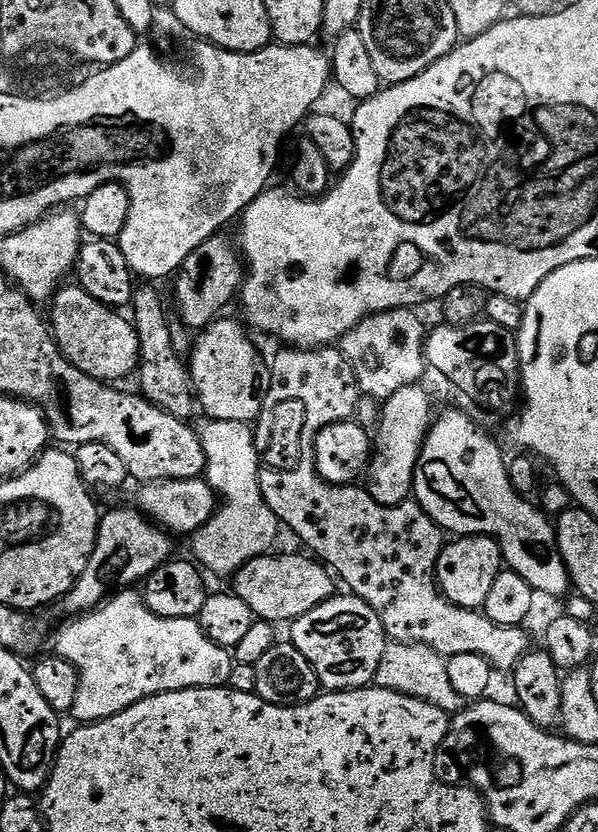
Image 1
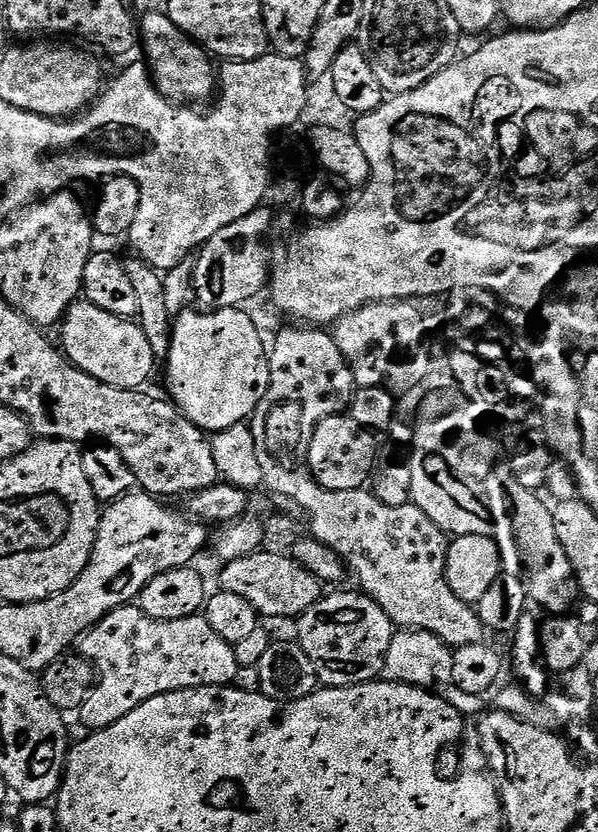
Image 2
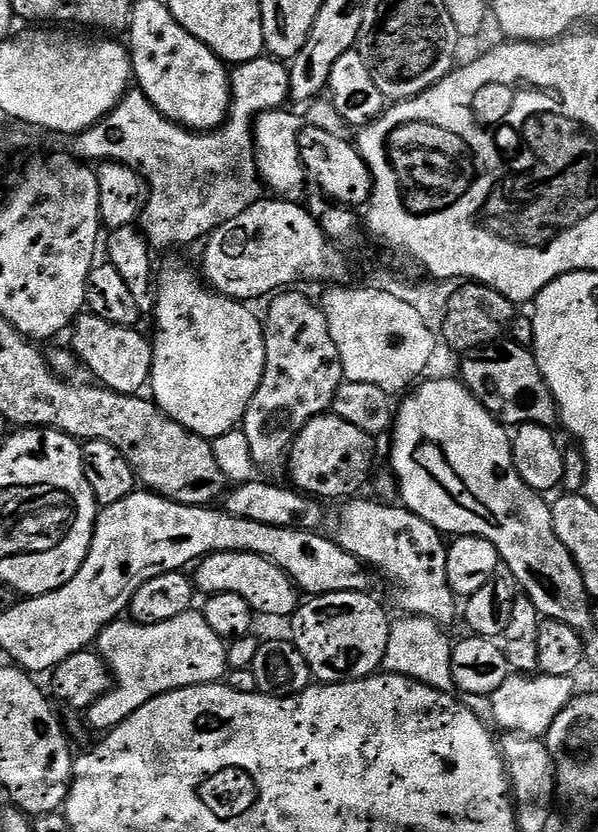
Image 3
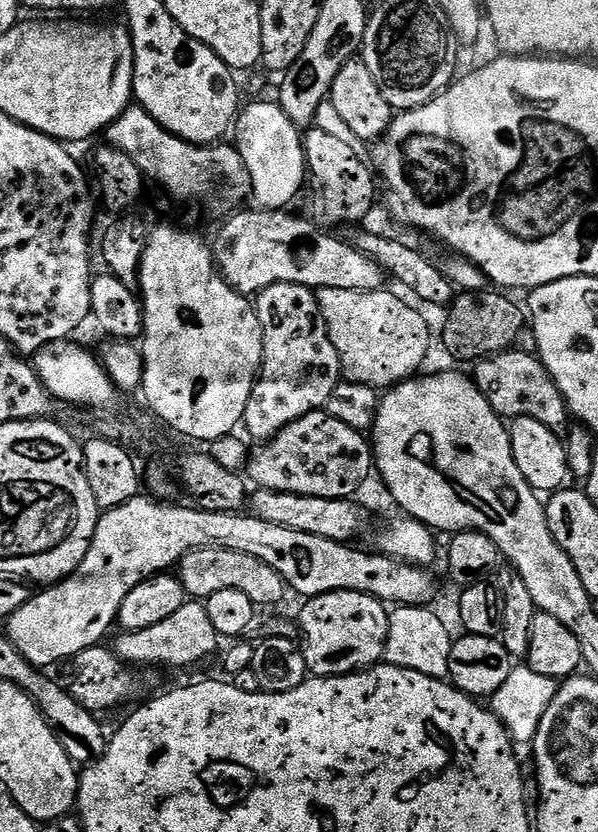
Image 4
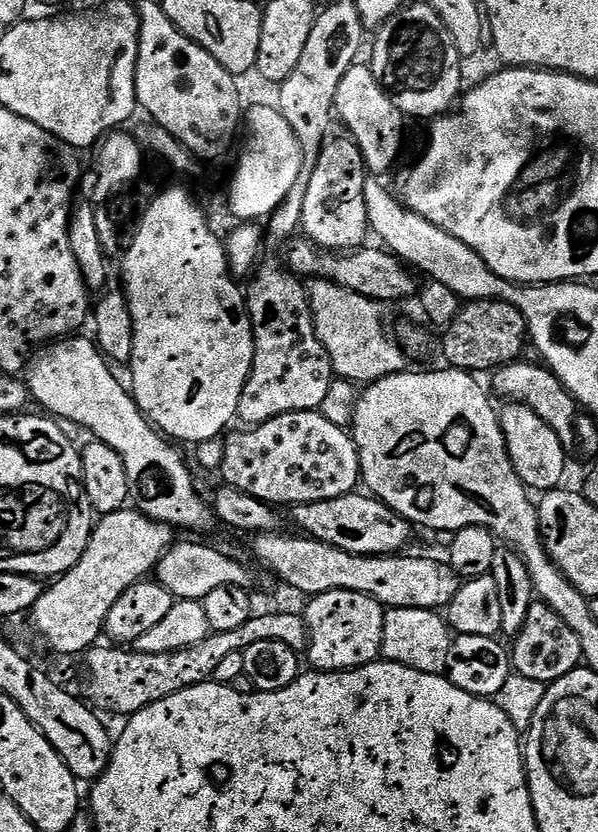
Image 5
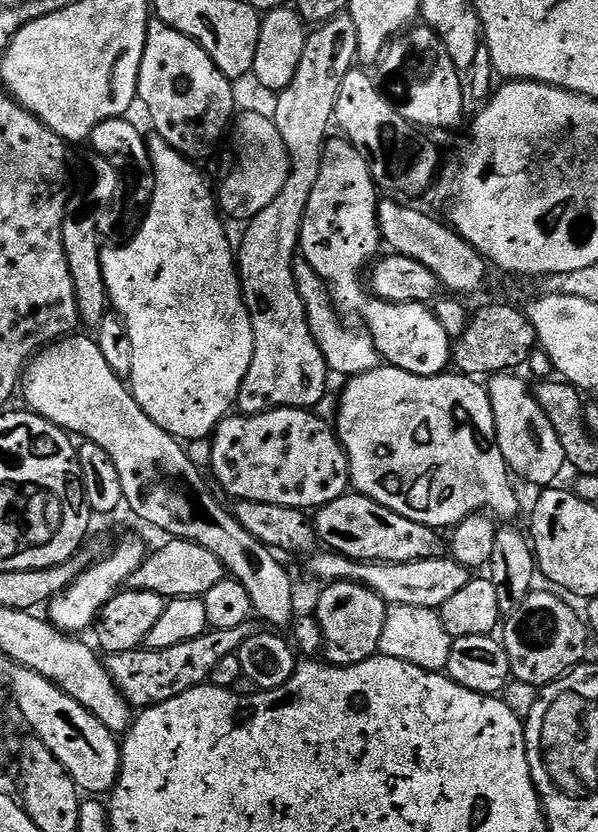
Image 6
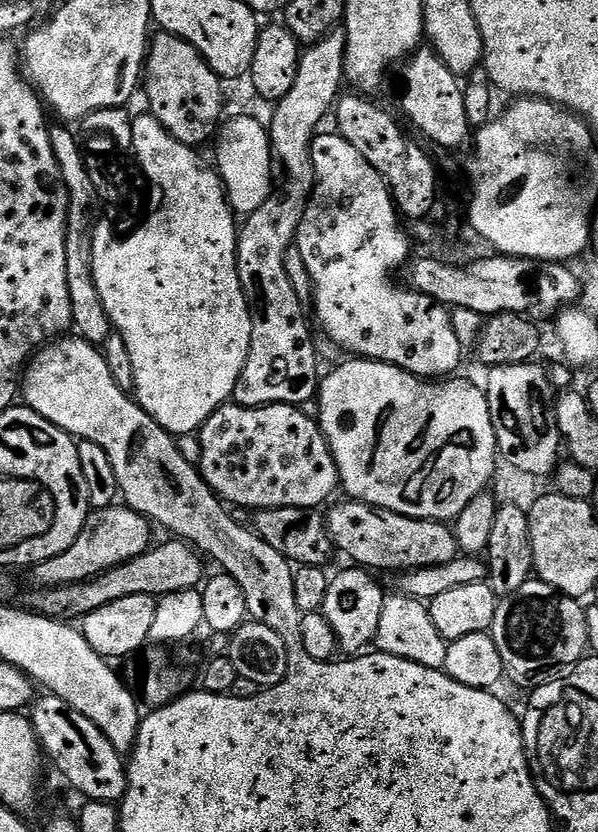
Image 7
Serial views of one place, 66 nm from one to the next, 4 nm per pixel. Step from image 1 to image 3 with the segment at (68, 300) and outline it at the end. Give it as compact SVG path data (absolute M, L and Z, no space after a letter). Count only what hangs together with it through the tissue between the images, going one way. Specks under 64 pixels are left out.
M89 312L81 313L73 323L70 343L75 357L99 378L103 387L116 393L139 395L152 375L153 352L151 341L137 329L120 327Z

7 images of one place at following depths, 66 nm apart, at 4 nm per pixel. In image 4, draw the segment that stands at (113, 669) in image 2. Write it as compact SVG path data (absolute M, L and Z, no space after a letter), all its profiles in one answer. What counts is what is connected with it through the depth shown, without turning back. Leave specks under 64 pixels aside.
M186 602L182 610L170 614L158 626L146 626L146 630L125 632L117 635L114 651L116 655L131 666L163 666L168 668L188 668L191 664L200 664L207 656L216 652L218 637L214 625L210 623L210 614L206 614L203 603Z

